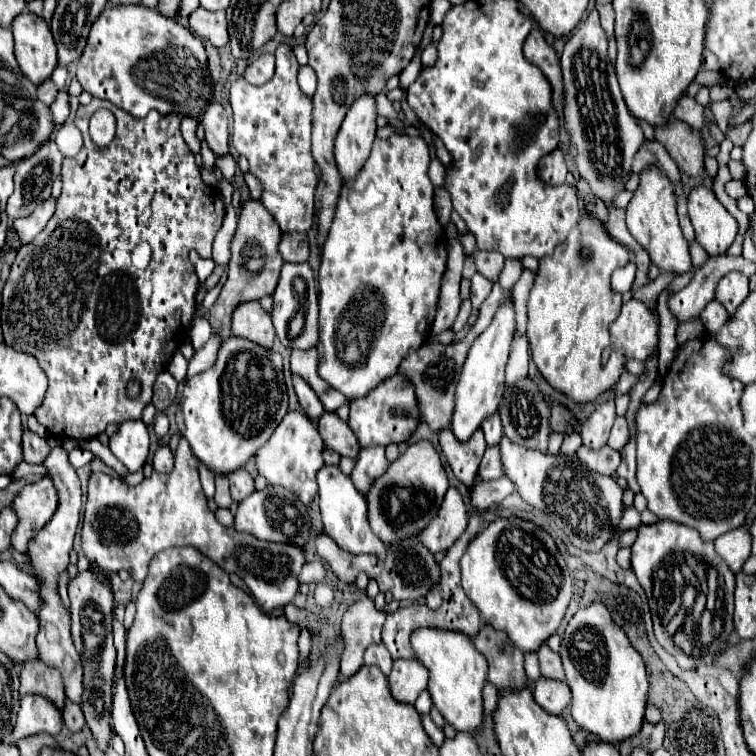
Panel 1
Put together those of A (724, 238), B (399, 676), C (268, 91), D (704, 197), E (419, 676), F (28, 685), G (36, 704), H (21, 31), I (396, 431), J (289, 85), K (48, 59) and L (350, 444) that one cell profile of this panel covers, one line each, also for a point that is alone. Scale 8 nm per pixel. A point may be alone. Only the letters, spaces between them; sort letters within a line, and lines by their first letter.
A D
B E
C J
F
G
H K
I
L

